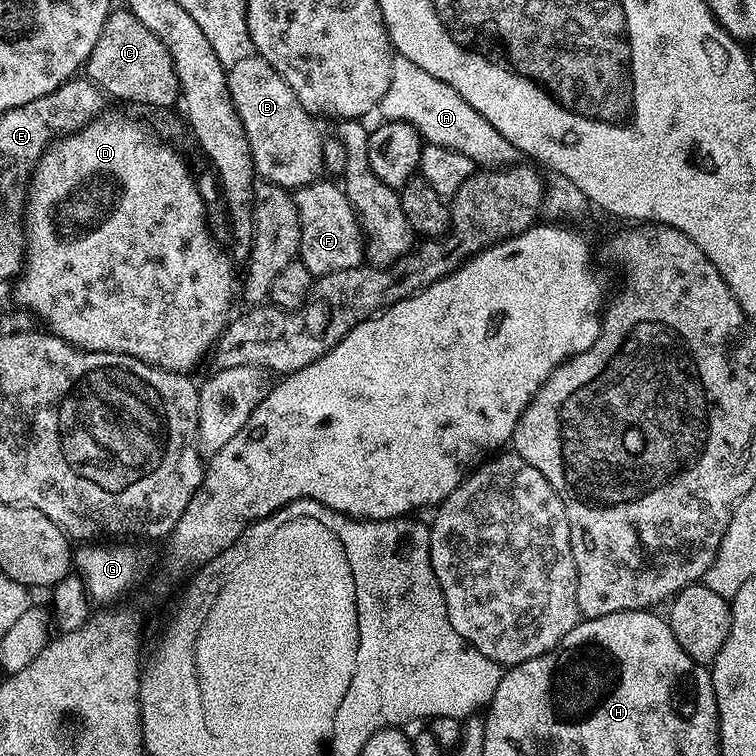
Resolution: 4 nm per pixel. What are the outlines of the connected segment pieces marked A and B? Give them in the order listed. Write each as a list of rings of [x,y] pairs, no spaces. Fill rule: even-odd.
[[[396,56],[392,61],[392,77],[390,86],[386,86],[386,94],[382,94],[378,105],[385,121],[402,120],[405,124],[413,124],[416,131],[429,144],[446,146],[452,150],[458,150],[470,158],[473,165],[489,168],[503,168],[511,165],[517,159],[518,153],[458,90],[446,86],[434,74],[426,74],[422,66],[414,66],[406,58]]]
[[[255,54],[233,64],[227,69],[227,74],[230,98],[234,102],[234,110],[238,110],[238,118],[242,118],[242,130],[246,130],[246,142],[250,142],[257,177],[289,190],[305,188],[321,179],[325,137],[320,136],[316,129],[313,113],[306,111],[302,102],[298,102],[282,74],[278,74],[270,62]]]

